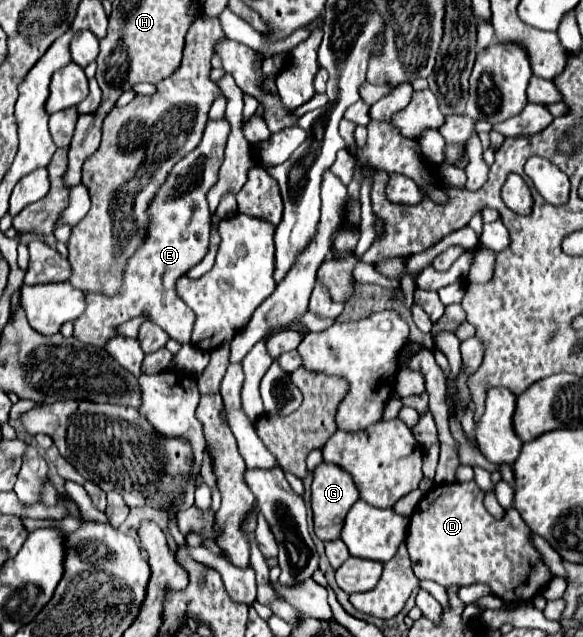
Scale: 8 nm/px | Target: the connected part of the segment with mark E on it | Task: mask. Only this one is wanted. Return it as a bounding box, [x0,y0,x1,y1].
[73,120,231,348]

